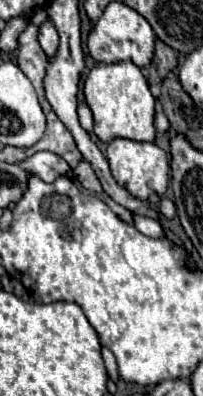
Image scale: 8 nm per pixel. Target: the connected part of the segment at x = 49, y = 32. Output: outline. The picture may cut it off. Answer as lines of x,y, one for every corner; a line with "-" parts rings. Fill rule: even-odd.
49,20
39,26
39,44
41,44
43,52
47,54
47,58
53,58
53,54
57,54
59,36
57,36
55,26

